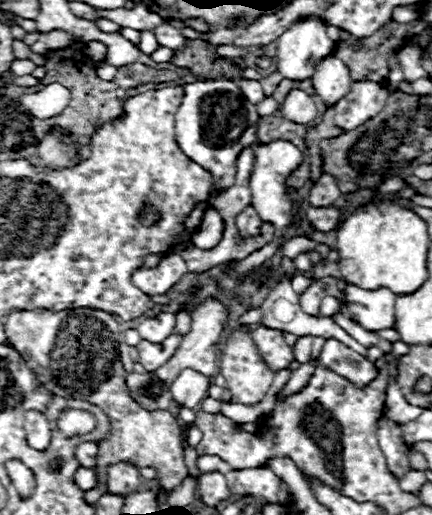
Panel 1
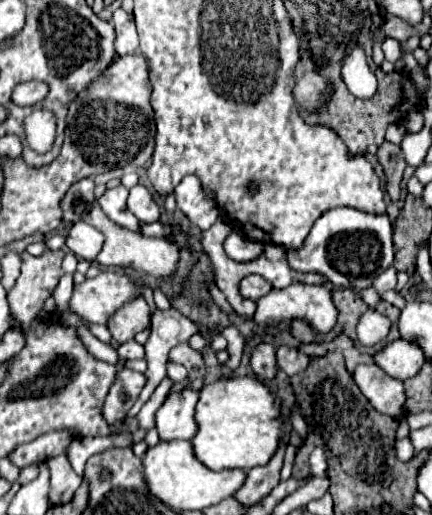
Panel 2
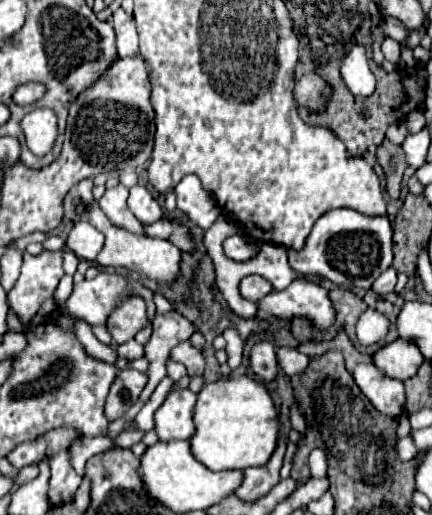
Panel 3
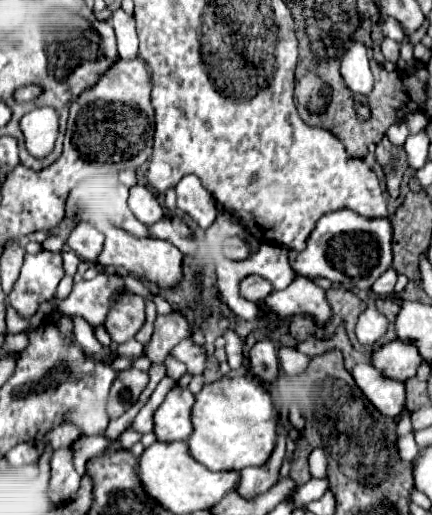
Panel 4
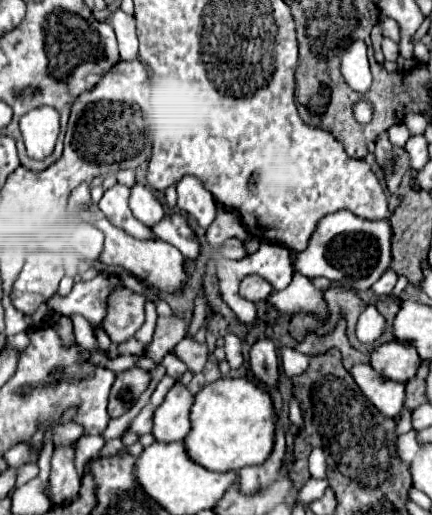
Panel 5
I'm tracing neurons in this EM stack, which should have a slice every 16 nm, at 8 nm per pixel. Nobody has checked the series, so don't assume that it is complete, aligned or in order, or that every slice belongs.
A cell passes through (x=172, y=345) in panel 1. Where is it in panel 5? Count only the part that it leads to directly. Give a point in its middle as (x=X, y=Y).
(x=115, y=205)

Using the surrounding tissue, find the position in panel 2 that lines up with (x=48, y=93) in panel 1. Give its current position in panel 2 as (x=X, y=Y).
(x=367, y=77)

